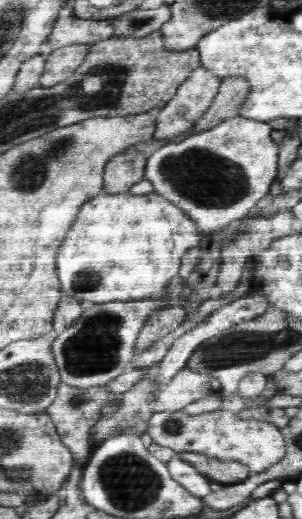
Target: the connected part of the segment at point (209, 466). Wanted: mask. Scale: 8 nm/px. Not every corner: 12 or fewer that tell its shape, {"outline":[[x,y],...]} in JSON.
{"outline":[[199,451],[177,452],[214,487],[237,484],[251,475],[237,459]]}

